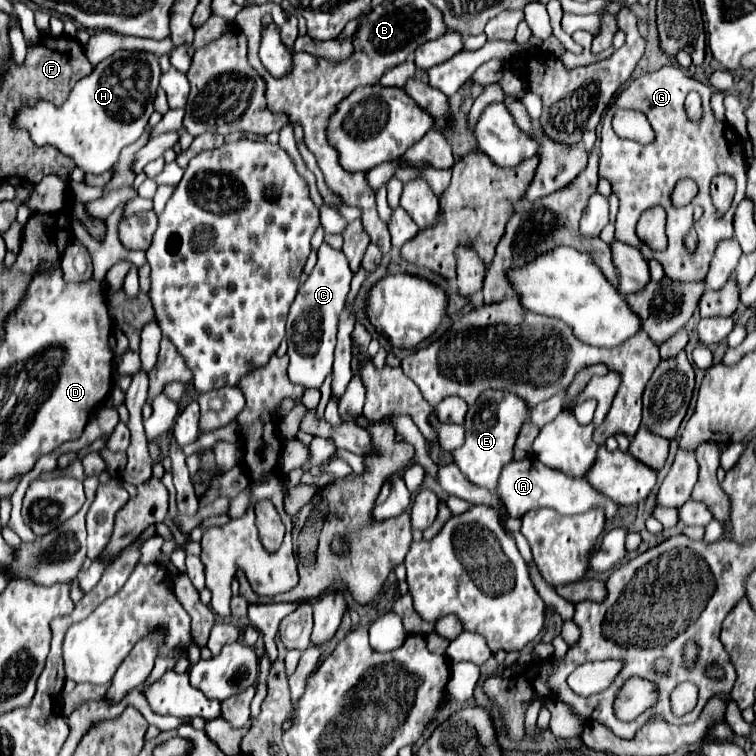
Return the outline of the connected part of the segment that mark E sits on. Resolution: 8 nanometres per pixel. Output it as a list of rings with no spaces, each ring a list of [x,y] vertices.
[[[487,390],[481,394],[481,398],[469,406],[469,412],[465,416],[465,444],[451,452],[453,464],[471,480],[471,484],[487,488],[497,498],[497,480],[501,474],[501,468],[513,460],[513,444],[519,434],[521,424],[527,418],[527,406],[523,400],[509,392],[493,392]]]

